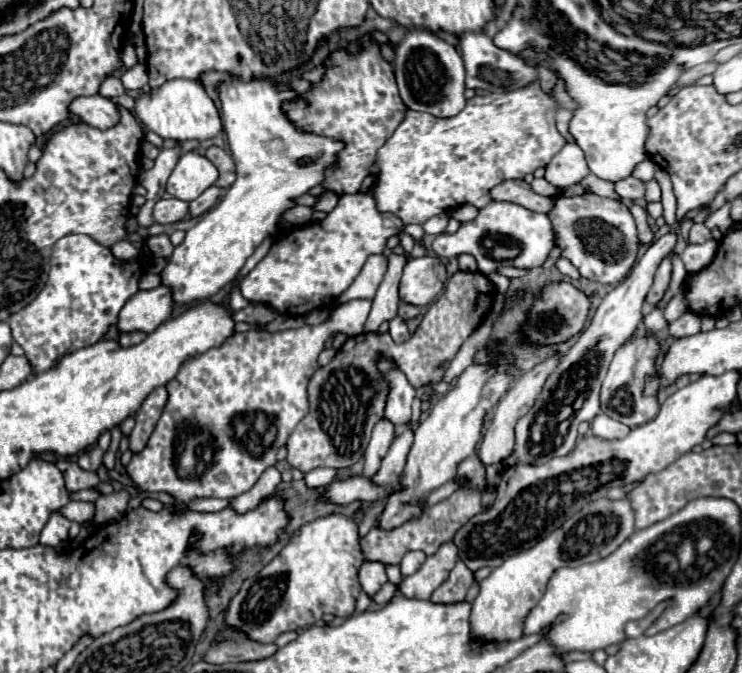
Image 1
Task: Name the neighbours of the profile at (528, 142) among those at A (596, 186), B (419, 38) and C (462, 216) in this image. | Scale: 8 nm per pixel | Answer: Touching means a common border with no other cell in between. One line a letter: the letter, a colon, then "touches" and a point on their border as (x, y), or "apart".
A: apart
B: touches (436, 115)
C: touches (464, 203)

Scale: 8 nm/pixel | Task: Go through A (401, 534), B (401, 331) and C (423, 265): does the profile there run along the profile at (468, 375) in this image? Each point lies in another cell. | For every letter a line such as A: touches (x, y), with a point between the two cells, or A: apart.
A: touches (402, 523)
B: apart
C: apart

